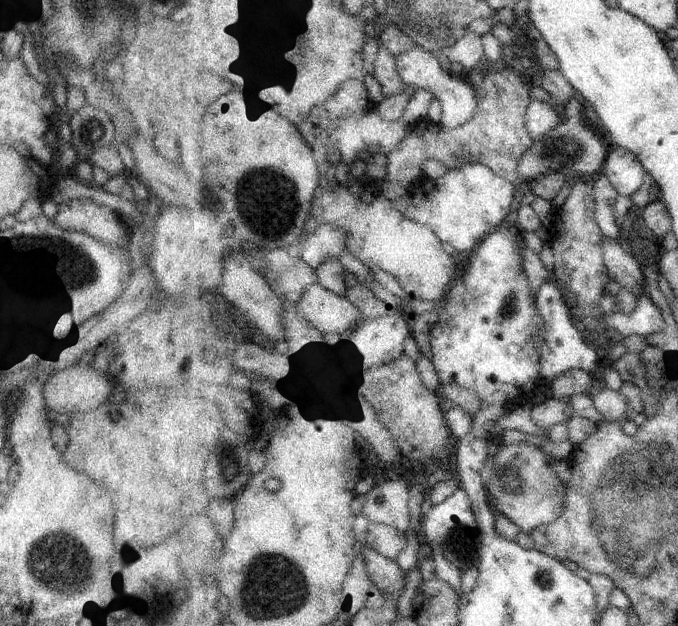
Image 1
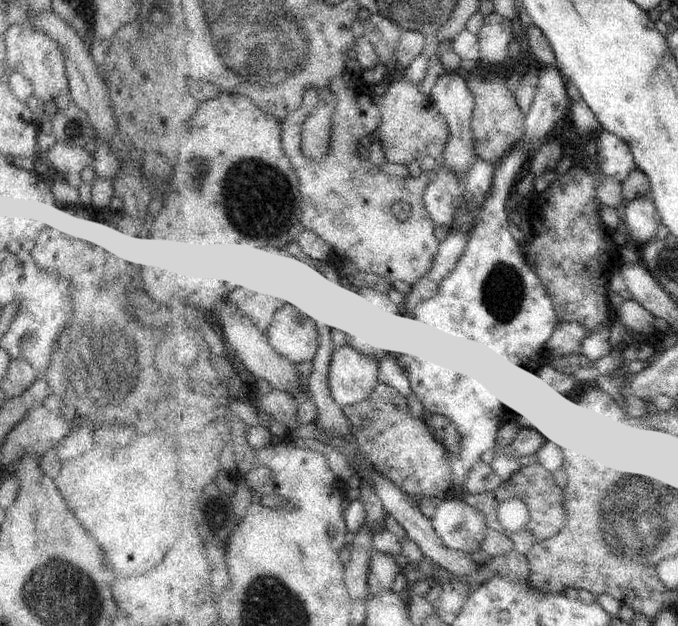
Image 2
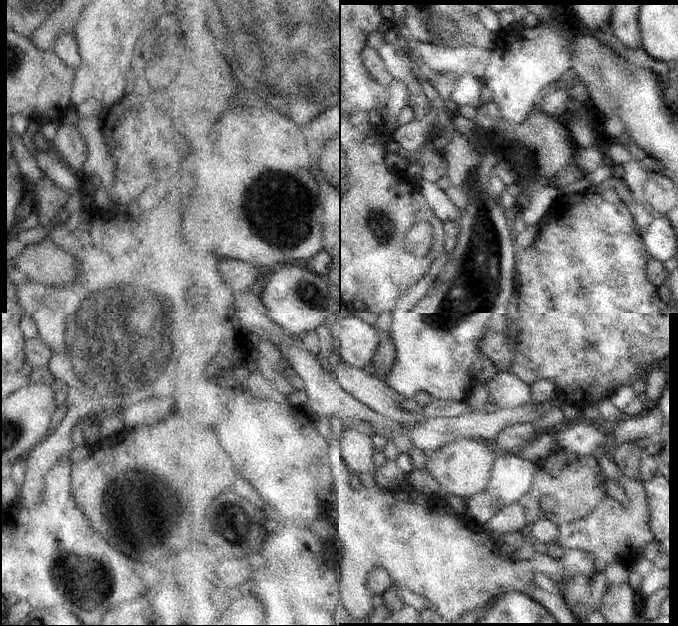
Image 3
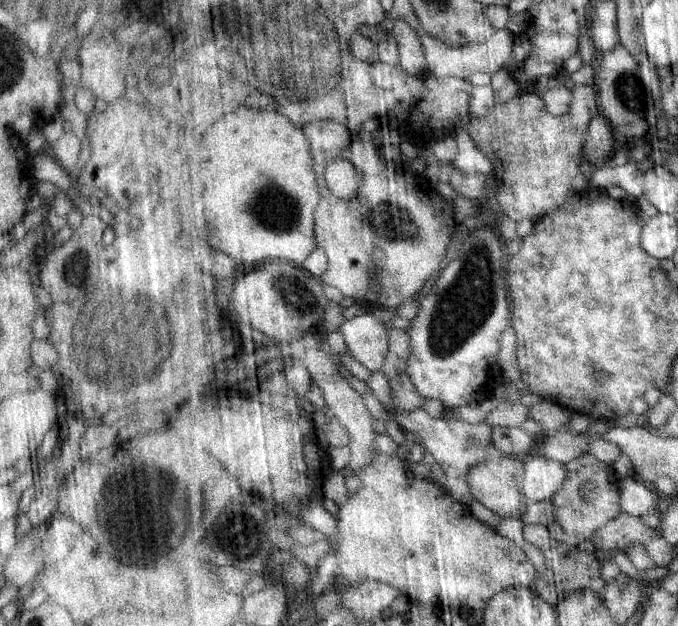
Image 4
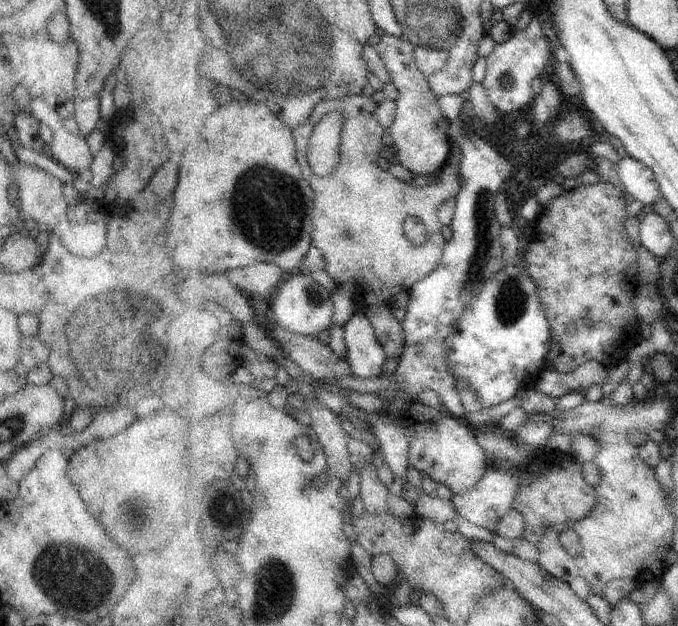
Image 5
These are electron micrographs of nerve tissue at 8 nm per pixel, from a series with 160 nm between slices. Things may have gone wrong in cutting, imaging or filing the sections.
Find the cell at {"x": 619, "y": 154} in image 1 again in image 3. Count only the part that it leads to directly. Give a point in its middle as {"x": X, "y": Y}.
{"x": 660, "y": 192}

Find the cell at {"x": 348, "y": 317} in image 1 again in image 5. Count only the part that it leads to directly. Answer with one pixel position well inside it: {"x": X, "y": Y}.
{"x": 301, "y": 305}

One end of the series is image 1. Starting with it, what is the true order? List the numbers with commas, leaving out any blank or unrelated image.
1, 2, 5, 3, 4

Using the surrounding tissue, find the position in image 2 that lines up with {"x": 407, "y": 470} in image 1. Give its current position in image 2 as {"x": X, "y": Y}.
{"x": 396, "y": 492}

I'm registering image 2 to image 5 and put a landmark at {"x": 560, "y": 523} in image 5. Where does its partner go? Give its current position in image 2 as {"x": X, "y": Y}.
{"x": 551, "y": 539}

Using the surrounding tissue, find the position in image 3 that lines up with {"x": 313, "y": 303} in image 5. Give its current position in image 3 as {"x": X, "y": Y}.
{"x": 319, "y": 302}

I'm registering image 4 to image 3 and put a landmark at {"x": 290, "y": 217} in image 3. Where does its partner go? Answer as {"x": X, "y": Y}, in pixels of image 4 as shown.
{"x": 284, "y": 218}

